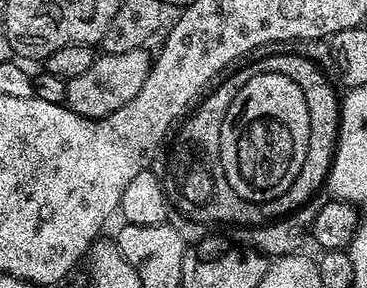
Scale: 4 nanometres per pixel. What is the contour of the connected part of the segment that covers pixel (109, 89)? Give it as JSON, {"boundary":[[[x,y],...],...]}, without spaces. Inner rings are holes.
{"boundary":[[[140,49],[133,53],[100,54],[93,61],[93,65],[89,65],[85,73],[81,73],[81,77],[67,80],[66,106],[73,113],[90,119],[100,119],[109,113],[117,113],[121,105],[133,101],[133,97],[141,93],[141,85],[145,85],[153,62],[152,52],[149,52],[150,50]]]}

